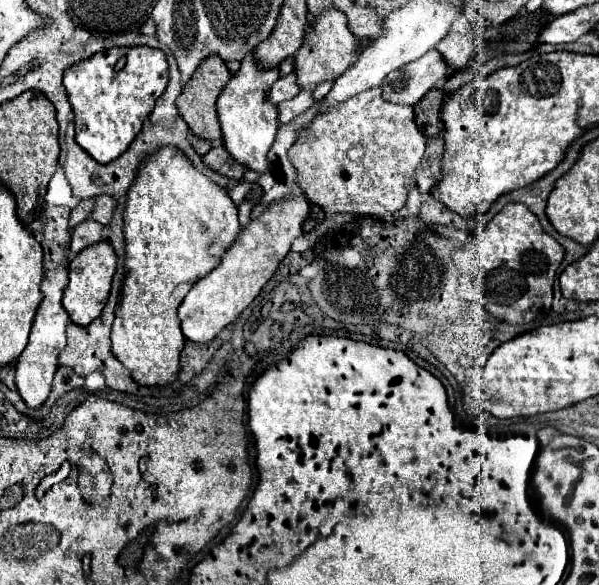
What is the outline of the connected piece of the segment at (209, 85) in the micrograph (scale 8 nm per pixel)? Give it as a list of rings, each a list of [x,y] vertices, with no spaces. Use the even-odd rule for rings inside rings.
[[[209,56],[203,60],[203,64],[197,68],[193,80],[187,82],[187,86],[183,88],[179,100],[177,100],[177,108],[179,108],[179,114],[181,118],[187,122],[187,126],[191,128],[191,132],[203,140],[209,140],[209,142],[215,142],[215,140],[221,140],[223,134],[221,134],[221,124],[217,120],[217,98],[219,98],[219,92],[223,92],[223,88],[227,86],[227,82],[231,80],[231,72],[227,70],[225,62],[217,56]]]

